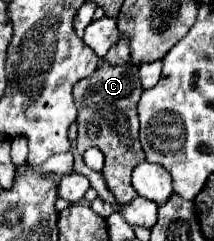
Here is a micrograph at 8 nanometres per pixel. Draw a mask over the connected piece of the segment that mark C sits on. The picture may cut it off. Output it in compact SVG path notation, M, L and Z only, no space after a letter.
M127 62L127 64L101 64L91 76L83 78L73 88L73 98L77 104L77 150L85 152L87 148L95 146L103 152L105 164L103 164L103 178L107 182L107 188L115 196L117 204L125 206L139 194L131 186L131 172L137 164L145 162L145 152L139 144L139 118L137 118L137 104L143 92L141 80L137 76L139 66Z

